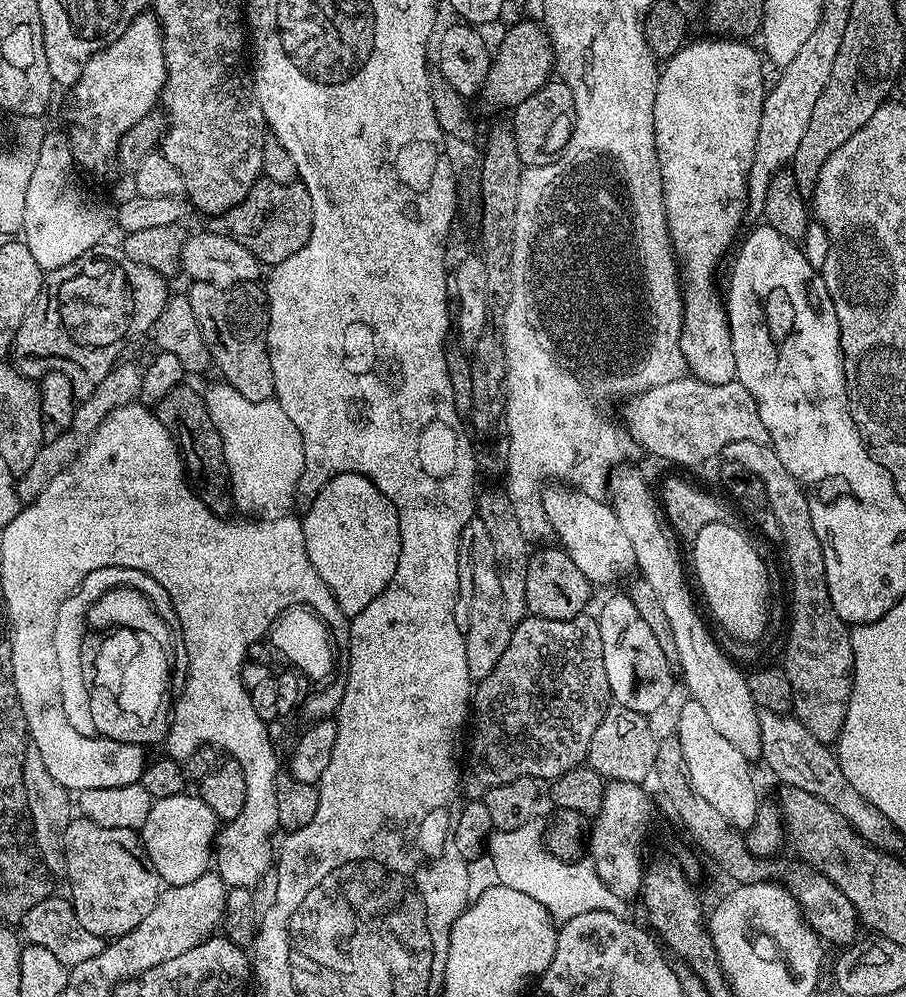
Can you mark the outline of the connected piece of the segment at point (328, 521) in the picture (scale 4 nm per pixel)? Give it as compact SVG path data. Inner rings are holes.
M347 472L322 488L304 516L303 540L311 565L334 594L344 616L357 616L385 589L397 568L401 550L397 508L364 475Z

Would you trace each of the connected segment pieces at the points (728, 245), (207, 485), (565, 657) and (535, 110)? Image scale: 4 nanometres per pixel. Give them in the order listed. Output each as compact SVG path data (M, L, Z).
M708 38L712 40L696 40L685 43L673 56L667 57L666 63L660 69L660 81L658 82L658 94L654 94L654 142L656 153L660 163L662 174L662 190L664 191L664 205L666 206L666 222L668 233L672 239L672 251L675 252L678 261L678 275L682 281L682 295L684 298L684 321L682 322L682 334L680 345L682 354L688 363L688 372L697 376L702 382L711 384L725 384L736 379L736 367L734 366L734 346L730 342L730 330L728 329L728 310L722 299L722 292L716 289L712 279L716 276L716 267L724 260L724 255L733 251L737 243L736 231L740 223L746 220L746 205L748 203L748 175L750 174L750 162L752 151L758 138L758 126L762 118L762 106L766 95L766 83L764 84L764 64L761 53L751 48L751 43L744 40L731 38Z
M187 383L178 385L160 404L155 405L156 417L166 426L166 430L176 439L180 459L184 461L184 471L200 500L214 515L228 518L233 515L232 489L228 482L228 467L222 450L222 438L206 410L206 402L199 391L188 388Z
M581 614L569 620L543 620L534 615L527 615L519 620L510 634L510 646L506 646L506 654L498 660L498 666L475 685L470 701L470 740L472 749L467 749L466 763L462 768L460 787L468 800L483 798L494 786L502 786L506 782L514 782L514 778L531 776L537 782L551 782L570 770L581 767L588 759L590 738L594 738L594 730L598 730L598 722L608 713L612 691L610 682L606 678L606 658L602 658L602 630L599 619L595 615Z
M553 78L538 90L534 90L534 94L530 94L530 98L526 98L526 102L518 105L510 116L514 140L517 143L518 158L521 159L522 164L524 166L535 166L549 164L549 162L555 160L557 156L563 153L566 142L570 142L570 134L574 130L575 121L574 94L570 90L570 86L566 86L563 80Z

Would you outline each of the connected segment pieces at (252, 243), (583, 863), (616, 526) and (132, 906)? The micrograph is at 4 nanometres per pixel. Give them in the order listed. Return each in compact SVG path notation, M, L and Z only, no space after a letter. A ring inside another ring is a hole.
M267 178L257 180L246 198L229 212L221 212L207 221L207 231L217 232L237 240L250 254L260 260L261 265L281 264L290 254L298 254L310 238L312 229L312 199L299 182L283 184Z
M530 823L518 830L493 831L486 856L492 859L498 883L534 898L534 902L544 906L557 922L578 918L578 914L590 914L594 910L616 912L618 897L608 889L606 882L602 882L602 878L598 878L592 863L584 858L571 862L554 858L544 845L541 829L536 827L535 823Z
M559 482L547 487L542 499L551 527L560 535L559 545L574 558L574 566L578 566L593 585L612 584L636 568L634 546L630 546L630 537L622 530L622 522L618 522L611 503Z
M73 818L70 826L66 826L64 839L64 872L68 876L68 884L72 887L70 899L72 909L76 912L78 922L90 930L90 934L98 934L105 938L125 936L154 907L154 902L160 897L162 881L156 872L156 867L144 849L144 843L139 835L130 829L107 829L95 825L83 818Z

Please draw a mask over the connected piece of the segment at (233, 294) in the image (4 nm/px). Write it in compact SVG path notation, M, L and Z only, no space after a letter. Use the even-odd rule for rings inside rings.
M195 282L192 289L186 292L190 302L190 310L194 310L194 318L200 327L202 338L206 342L211 359L220 367L223 383L234 386L242 398L250 398L250 402L271 400L276 395L274 386L274 370L270 364L268 353L268 298L265 289L259 283L238 284L235 288L219 288L206 282Z

